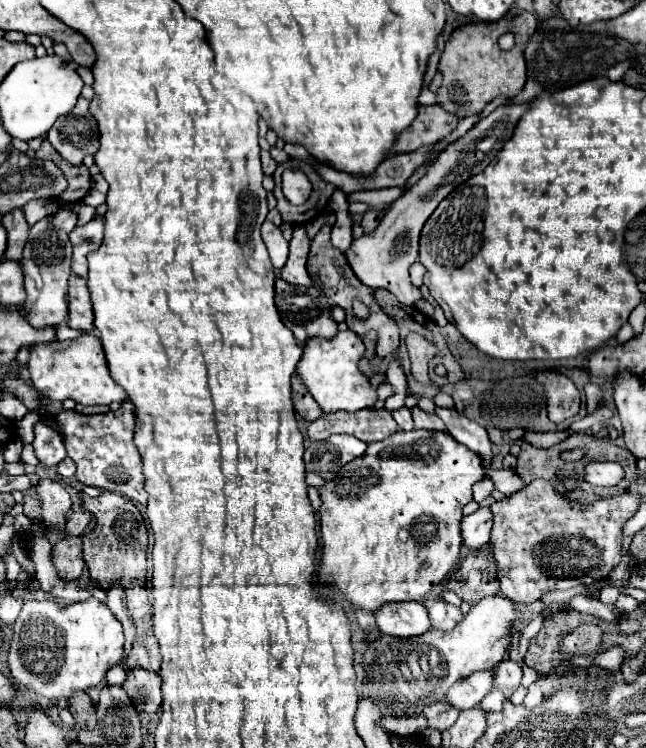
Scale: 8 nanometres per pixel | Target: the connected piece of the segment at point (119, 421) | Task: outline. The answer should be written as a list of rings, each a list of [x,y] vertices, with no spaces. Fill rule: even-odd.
[[[122,402],[118,412],[106,414],[82,414],[76,410],[62,410],[62,424],[58,430],[64,436],[64,446],[68,456],[76,462],[76,480],[84,486],[96,486],[100,490],[114,490],[124,494],[136,504],[148,502],[148,492],[144,490],[142,458],[134,444],[136,428],[136,408],[132,402]]]

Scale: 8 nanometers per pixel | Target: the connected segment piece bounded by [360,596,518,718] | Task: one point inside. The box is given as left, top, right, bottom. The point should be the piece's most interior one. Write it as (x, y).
(403, 682)

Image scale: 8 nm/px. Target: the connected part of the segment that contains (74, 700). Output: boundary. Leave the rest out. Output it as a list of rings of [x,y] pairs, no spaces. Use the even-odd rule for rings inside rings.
[[[86,692],[72,696],[68,708],[76,720],[76,730],[90,730],[96,724],[96,706]]]

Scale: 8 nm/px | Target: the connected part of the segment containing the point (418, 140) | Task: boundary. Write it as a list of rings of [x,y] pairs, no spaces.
[[[420,106],[416,120],[398,136],[398,144],[392,152],[414,152],[420,146],[436,144],[454,132],[458,126],[458,116],[436,108],[436,106]]]

